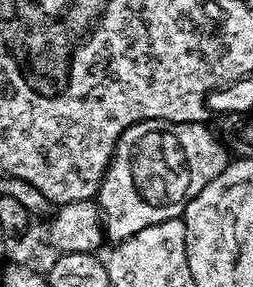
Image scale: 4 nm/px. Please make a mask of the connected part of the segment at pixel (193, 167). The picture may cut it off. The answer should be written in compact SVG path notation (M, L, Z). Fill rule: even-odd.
M144 120L142 123L132 124L130 128L124 129L124 133L119 138L116 149L110 159L109 167L105 175L102 176L102 184L98 186L98 194L96 196L97 207L102 213L102 230L107 240L121 241L132 237L136 233L140 233L140 229L148 229L148 225L156 225L160 221L168 221L169 219L185 216L186 206L197 197L200 189L204 189L204 185L208 185L216 177L220 177L220 173L226 168L228 162L228 152L222 146L219 136L215 132L213 135L206 126L205 122L169 123L164 120Z

